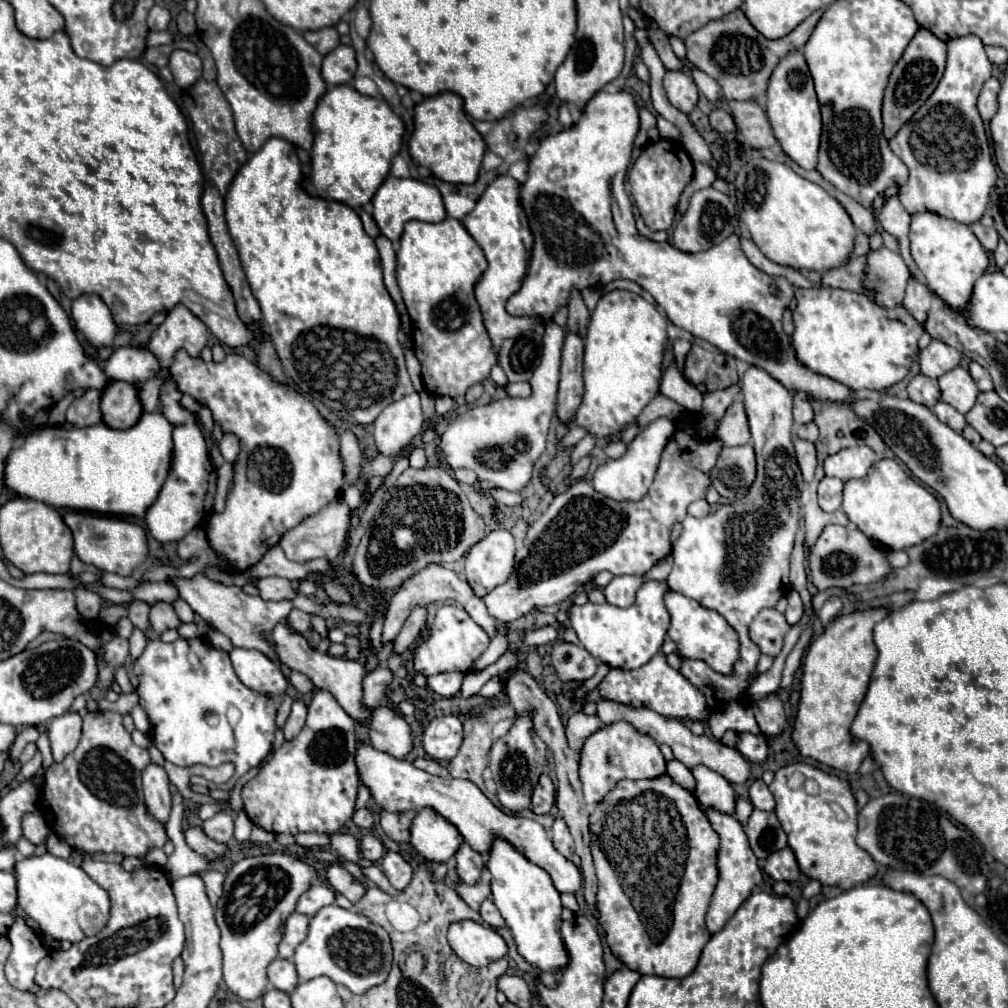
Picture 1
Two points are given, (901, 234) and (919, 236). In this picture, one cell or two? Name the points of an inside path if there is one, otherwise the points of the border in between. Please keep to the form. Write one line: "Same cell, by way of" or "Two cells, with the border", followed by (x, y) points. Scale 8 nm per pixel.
Two cells, with the border (912, 216), (908, 234), (910, 254), (924, 275), (924, 282)

